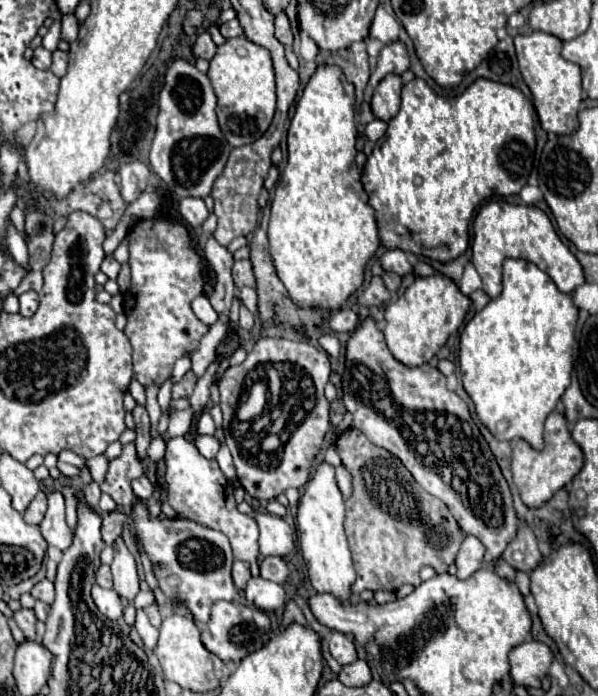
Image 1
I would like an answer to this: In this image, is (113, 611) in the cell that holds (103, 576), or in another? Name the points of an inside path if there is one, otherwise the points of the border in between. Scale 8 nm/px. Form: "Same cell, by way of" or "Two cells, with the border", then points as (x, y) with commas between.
Two cells, with the border (95, 584), (100, 585), (100, 587), (104, 587), (104, 589), (113, 589)

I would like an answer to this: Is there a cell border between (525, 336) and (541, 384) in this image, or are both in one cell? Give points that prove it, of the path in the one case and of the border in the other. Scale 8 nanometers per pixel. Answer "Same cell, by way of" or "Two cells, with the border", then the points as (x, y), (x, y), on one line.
Same cell, by way of (522, 353), (539, 381)

